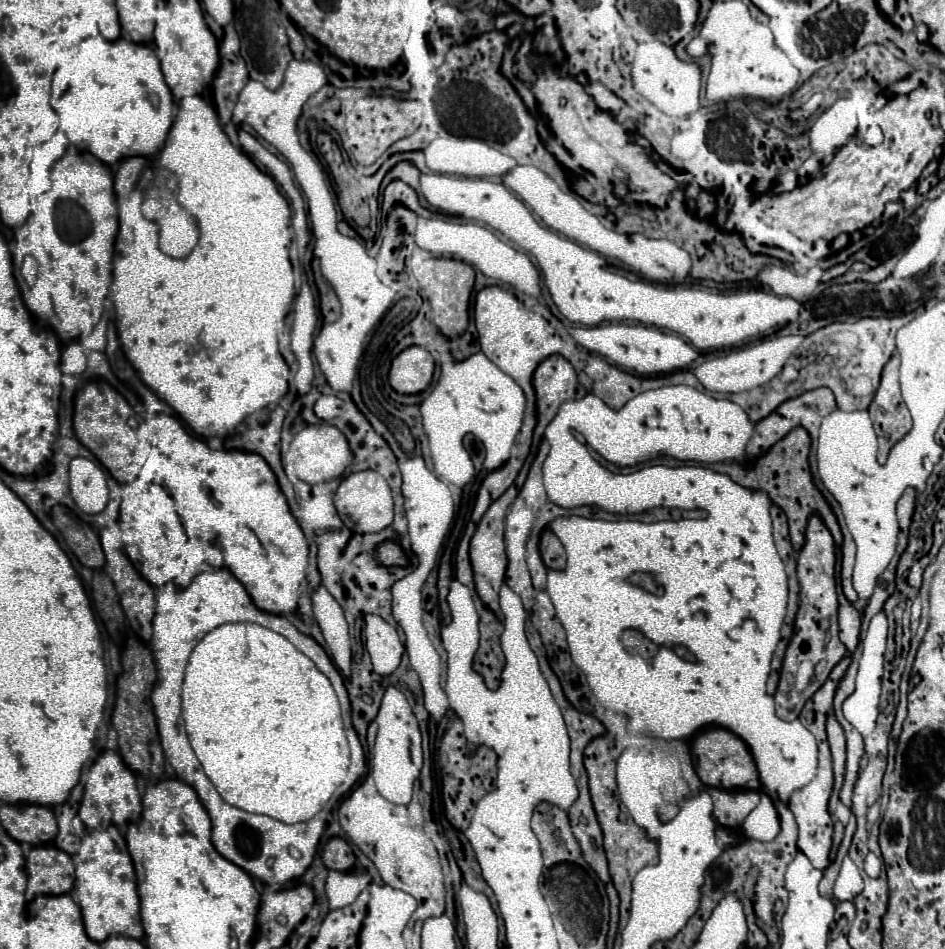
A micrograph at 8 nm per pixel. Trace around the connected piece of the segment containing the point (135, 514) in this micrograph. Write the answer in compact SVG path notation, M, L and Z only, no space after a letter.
M136 496L122 500L118 524L122 530L122 542L128 558L132 560L134 568L142 574L142 578L156 588L162 588L166 584L174 584L176 588L182 588L188 586L192 576L200 572L220 570L220 568L212 568L206 562L200 544L196 544L186 536L182 522L174 510L174 502L168 496L164 498Z

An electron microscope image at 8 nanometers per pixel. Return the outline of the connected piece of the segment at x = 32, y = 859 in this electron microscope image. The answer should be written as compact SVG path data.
M54 844L32 846L26 854L26 876L34 894L66 894L74 886L72 856Z

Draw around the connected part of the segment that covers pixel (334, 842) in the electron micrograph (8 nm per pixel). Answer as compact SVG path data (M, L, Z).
M330 838L330 842L324 846L322 850L322 862L330 868L330 870L350 870L356 862L348 842L344 838Z

